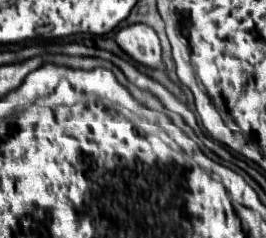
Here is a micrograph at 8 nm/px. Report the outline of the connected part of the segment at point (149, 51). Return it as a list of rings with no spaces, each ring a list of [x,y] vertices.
[[[134,23],[128,27],[122,27],[116,33],[116,43],[124,53],[128,53],[134,61],[146,65],[146,67],[158,67],[162,57],[162,47],[156,31],[150,25]]]

